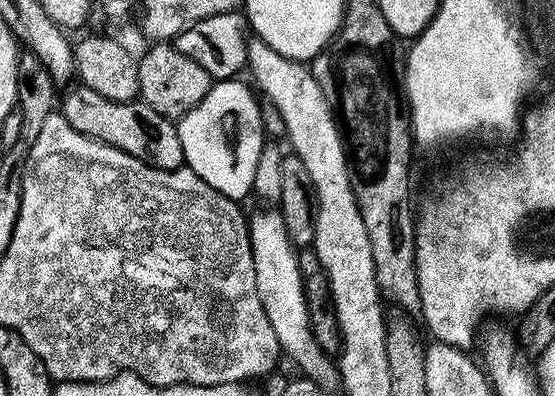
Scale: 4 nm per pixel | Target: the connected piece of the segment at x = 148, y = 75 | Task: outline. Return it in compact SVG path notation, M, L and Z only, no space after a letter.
M158 41L147 49L138 59L138 94L141 102L147 103L156 113L175 121L191 111L199 100L210 92L210 74L196 65L190 57L184 57L166 41Z

